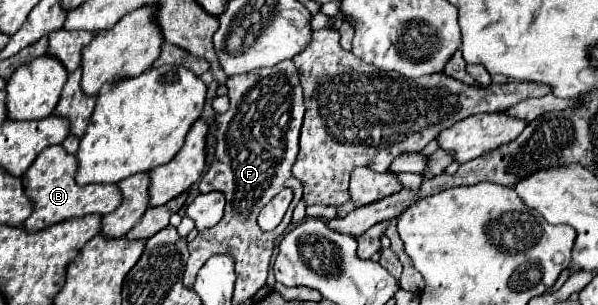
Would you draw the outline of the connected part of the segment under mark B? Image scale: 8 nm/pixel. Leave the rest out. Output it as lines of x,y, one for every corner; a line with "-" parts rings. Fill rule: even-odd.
49,146
35,158
31,168
23,174
23,188
27,188
27,198
31,200
31,204
35,204
35,212
31,212
31,216
23,224
27,232
39,232
63,220
81,218
87,214
105,216
121,204
121,194
115,184
79,186
75,182
75,172
77,158
73,154
67,154
63,146

